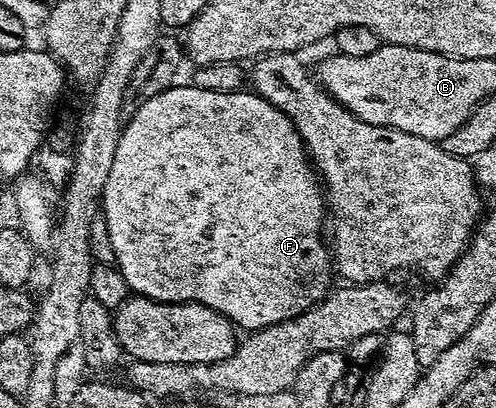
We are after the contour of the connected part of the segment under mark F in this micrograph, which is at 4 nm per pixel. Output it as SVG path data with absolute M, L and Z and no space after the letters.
M193 83L177 85L164 88L160 95L152 95L142 102L123 124L116 159L112 159L112 171L108 171L108 183L102 192L100 213L107 221L115 262L128 287L139 297L151 297L157 301L195 301L204 307L212 307L234 322L239 330L246 329L242 331L266 329L308 311L331 288L332 258L324 240L322 189L310 168L305 146L294 125L285 113L253 91L217 93L198 89Z

